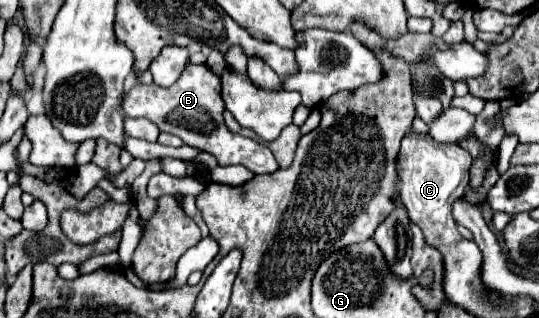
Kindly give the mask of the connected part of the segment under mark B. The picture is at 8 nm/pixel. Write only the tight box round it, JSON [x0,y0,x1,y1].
[123,64,279,174]

